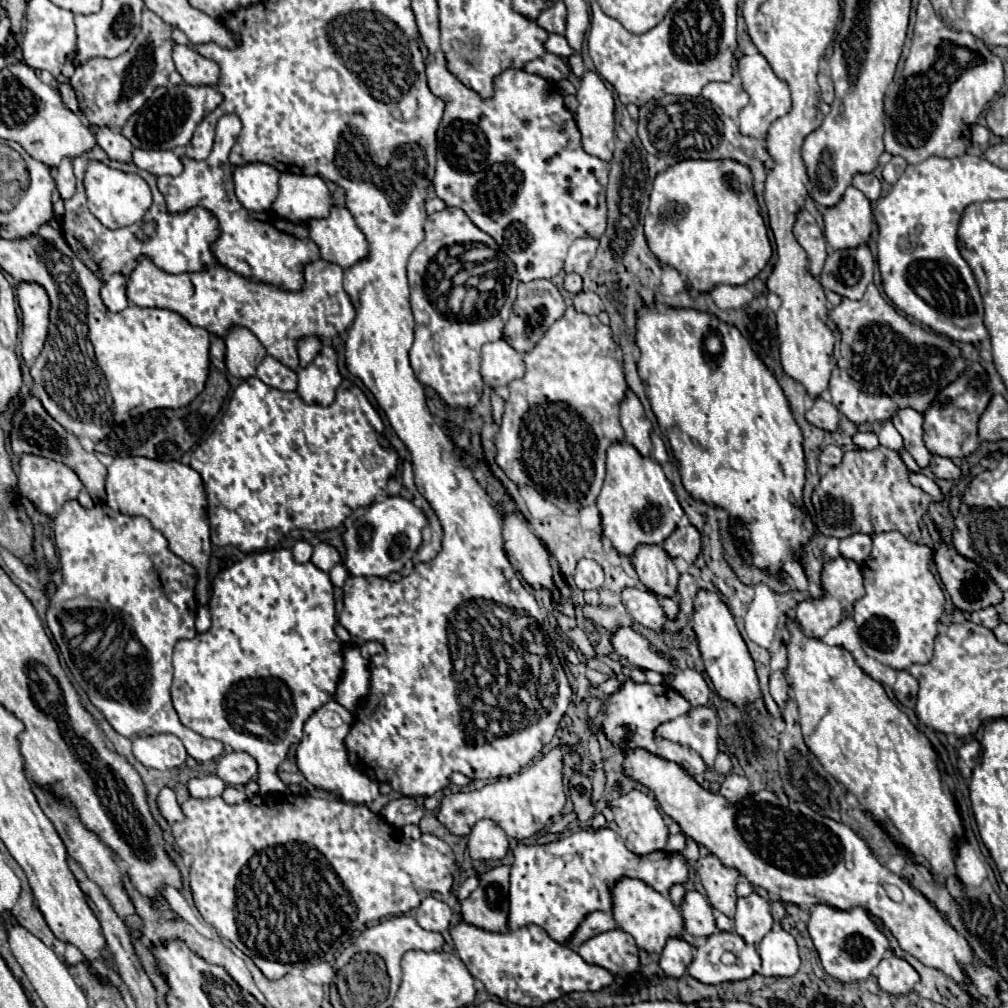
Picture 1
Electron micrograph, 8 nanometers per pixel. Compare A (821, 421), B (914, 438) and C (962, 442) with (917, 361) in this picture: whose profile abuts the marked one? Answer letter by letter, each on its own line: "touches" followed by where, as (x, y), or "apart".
A: touches (834, 404)
B: touches (906, 407)
C: touches (944, 387)

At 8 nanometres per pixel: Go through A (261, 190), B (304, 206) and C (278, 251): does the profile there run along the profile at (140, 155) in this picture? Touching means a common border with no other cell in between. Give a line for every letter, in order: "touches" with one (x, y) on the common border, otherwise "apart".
A: apart
B: apart
C: touches (174, 175)

